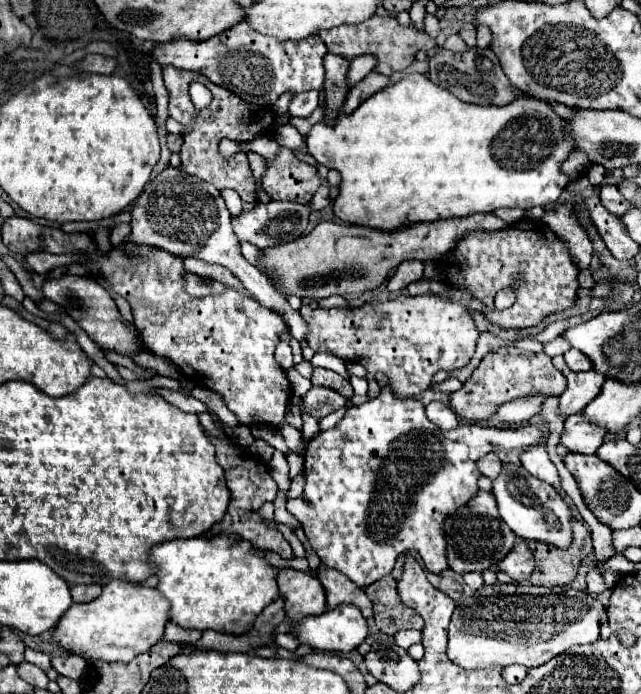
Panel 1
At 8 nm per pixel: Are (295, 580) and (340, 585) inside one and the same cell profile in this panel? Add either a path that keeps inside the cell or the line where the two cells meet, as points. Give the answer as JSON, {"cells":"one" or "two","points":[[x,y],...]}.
{"cells":"two","points":[[318,577],[321,581],[321,584],[323,584],[323,588],[326,592],[326,599],[328,604],[327,608]]}

